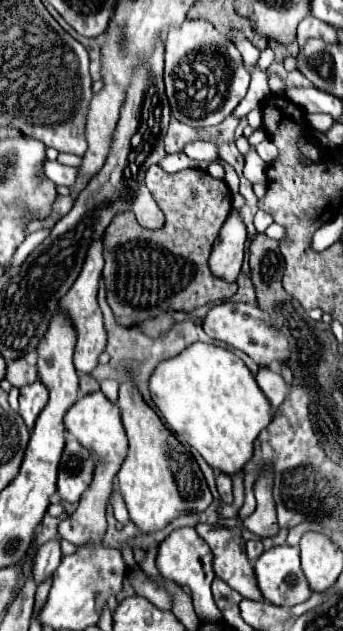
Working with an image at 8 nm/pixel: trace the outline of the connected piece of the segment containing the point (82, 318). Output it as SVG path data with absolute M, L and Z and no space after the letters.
M102 236L96 242L90 242L90 248L86 252L86 260L84 260L82 272L80 272L78 280L74 282L74 286L68 290L68 294L60 302L60 308L68 314L68 318L72 320L72 324L76 328L76 334L78 334L76 352L74 352L74 366L76 366L76 370L80 374L90 374L98 366L98 356L106 348L106 330L104 330L104 322L102 322L102 312L100 312L98 302L96 302L98 280L102 276L102 266L104 266L102 250L104 250Z

